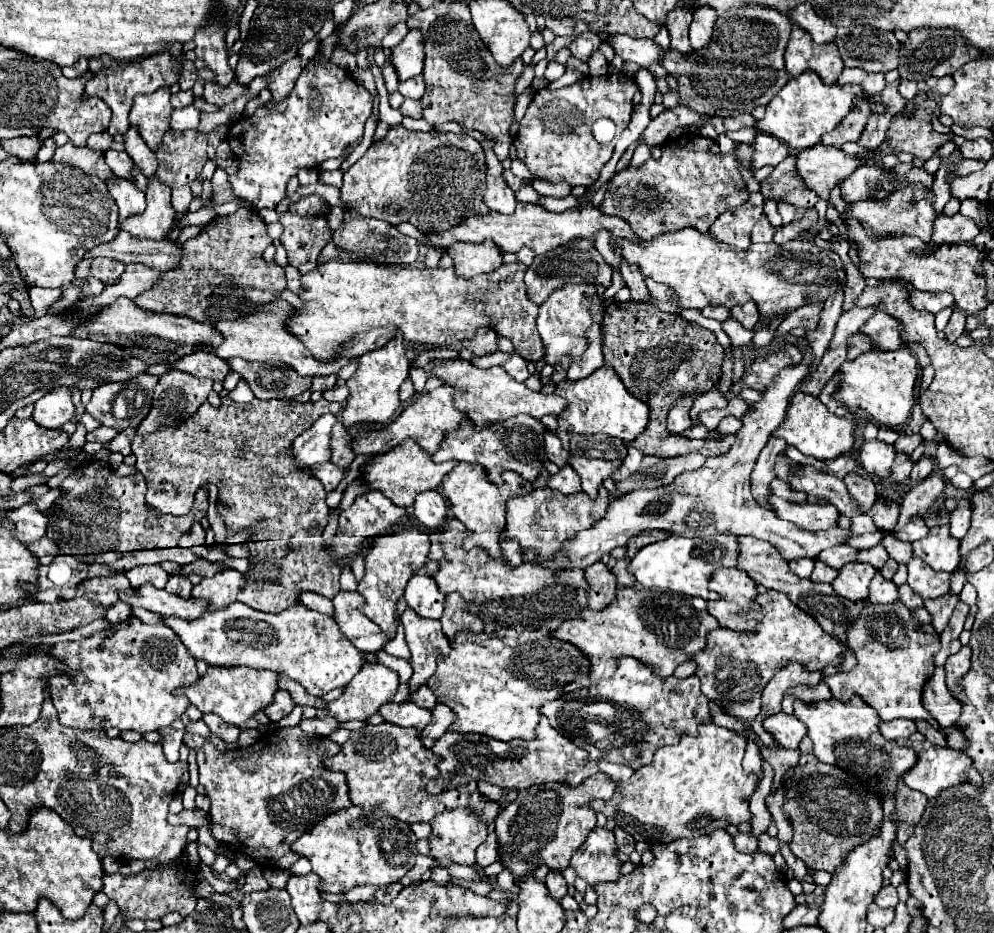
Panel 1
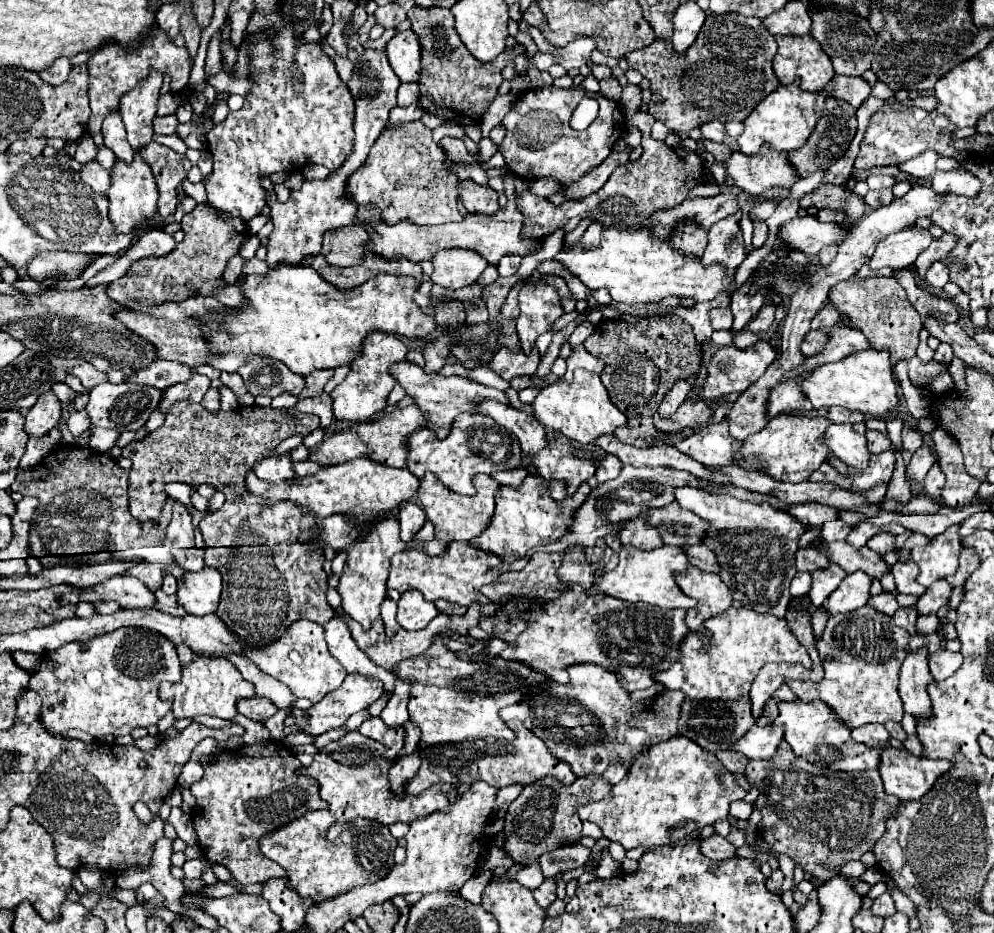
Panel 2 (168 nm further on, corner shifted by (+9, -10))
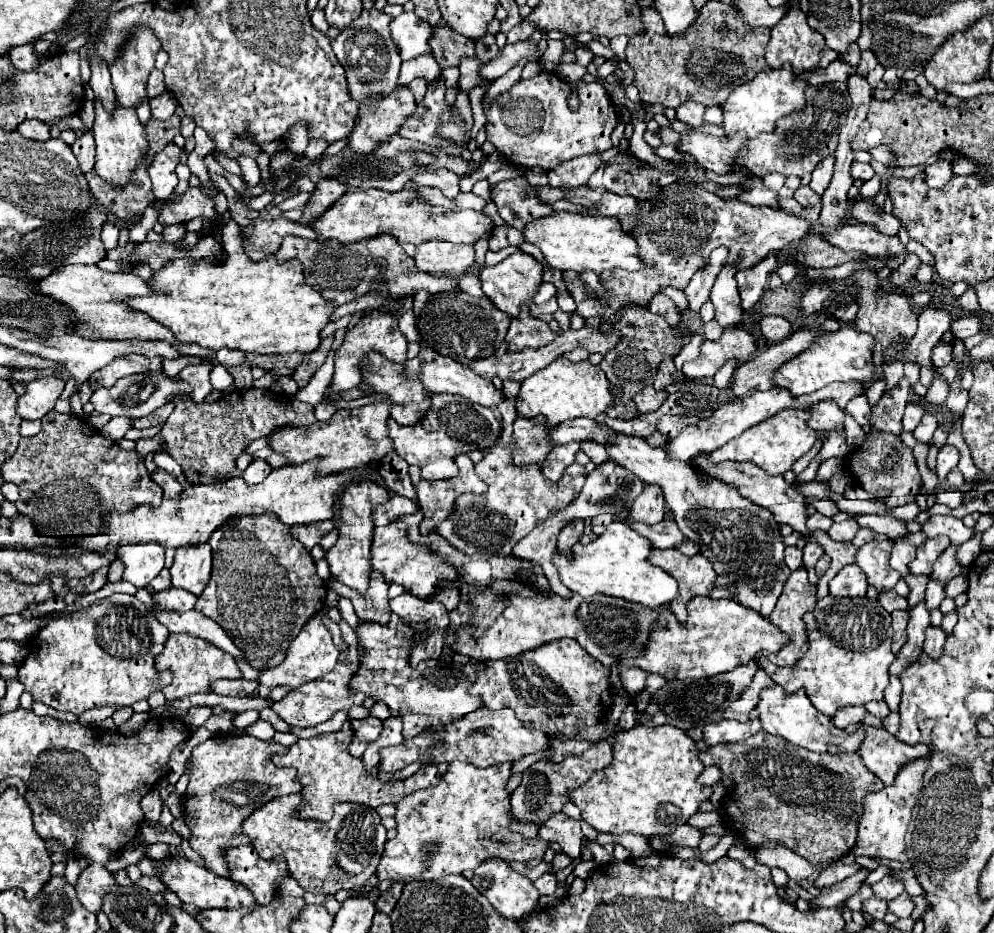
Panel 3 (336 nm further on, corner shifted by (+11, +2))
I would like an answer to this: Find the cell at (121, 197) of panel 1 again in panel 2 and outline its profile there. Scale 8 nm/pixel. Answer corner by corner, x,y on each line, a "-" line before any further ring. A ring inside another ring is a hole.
91,160
91,162
83,164
79,174
93,188
93,192
99,192
99,194
107,192
107,188
109,188
109,172
97,160

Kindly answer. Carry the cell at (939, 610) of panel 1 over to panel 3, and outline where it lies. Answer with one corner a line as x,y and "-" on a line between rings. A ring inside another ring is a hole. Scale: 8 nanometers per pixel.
951,544
935,562
933,566
933,572
931,572
931,580
937,580
937,582
943,582
947,584
949,580
953,580
955,576
959,576
963,572
963,568
957,564
955,560
955,552
957,552
957,546

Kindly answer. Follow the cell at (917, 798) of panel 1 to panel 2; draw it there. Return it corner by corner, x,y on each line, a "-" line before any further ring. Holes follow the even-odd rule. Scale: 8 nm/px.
785,740
773,758
749,760
745,776
759,790
753,808
761,810
763,816
757,826
761,838
821,880
831,880
845,862
859,860
869,852
873,840
879,840
885,832
885,818
899,804
895,796
885,794
877,770
839,772
821,768
795,756

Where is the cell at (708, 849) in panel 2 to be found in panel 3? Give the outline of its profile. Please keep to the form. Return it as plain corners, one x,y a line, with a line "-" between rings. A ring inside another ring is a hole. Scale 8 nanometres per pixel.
683,824
673,834
661,836
661,838
665,842
671,842
673,846
691,846
691,848
695,848
695,846
699,846
699,842
701,842
703,836
705,836
705,832
701,828
693,828
689,824

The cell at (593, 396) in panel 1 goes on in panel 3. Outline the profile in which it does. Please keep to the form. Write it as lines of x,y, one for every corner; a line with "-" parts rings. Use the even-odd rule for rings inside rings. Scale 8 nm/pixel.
553,360
547,368
535,372
533,376
521,382
519,390
519,414
523,418
537,418
545,416
547,426
559,426
565,420
573,420
579,416
597,418
609,406
613,406
613,396
609,392
609,382
599,366
591,366
587,360
569,362
569,360

